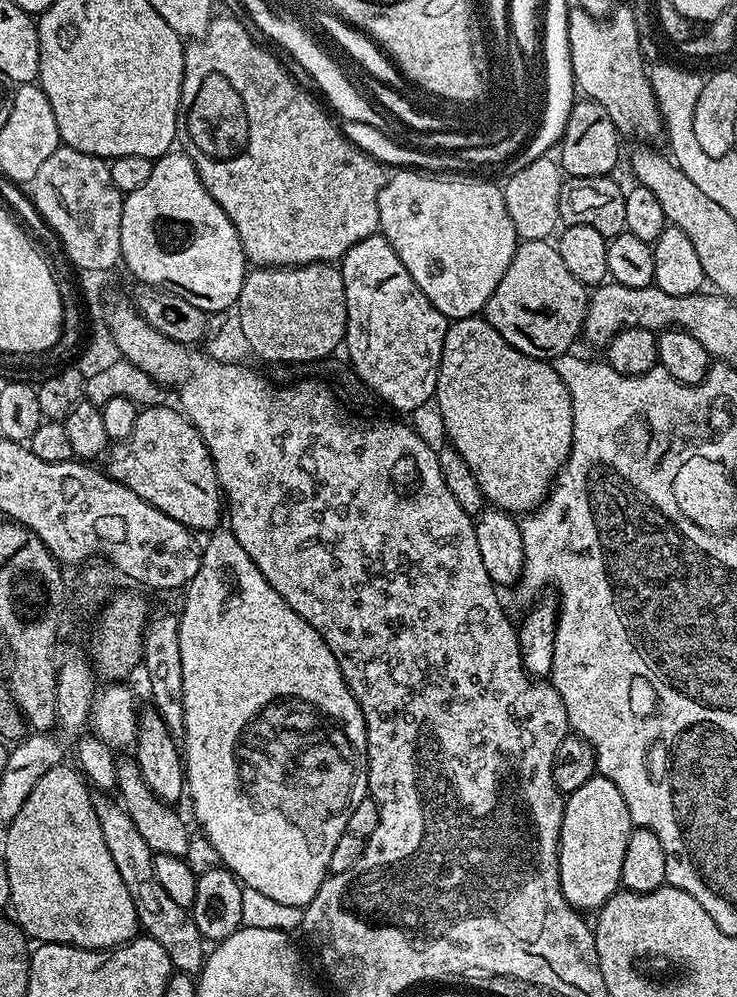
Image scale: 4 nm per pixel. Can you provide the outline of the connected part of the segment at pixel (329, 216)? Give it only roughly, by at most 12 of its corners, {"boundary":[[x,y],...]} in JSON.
{"boundary":[[243,19],[184,50],[176,144],[258,268],[377,235],[385,165]]}

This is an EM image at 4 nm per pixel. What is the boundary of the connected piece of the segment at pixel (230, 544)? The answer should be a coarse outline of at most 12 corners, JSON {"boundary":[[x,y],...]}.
{"boundary":[[216,530],[178,612],[187,799],[303,908],[369,795],[322,634]]}

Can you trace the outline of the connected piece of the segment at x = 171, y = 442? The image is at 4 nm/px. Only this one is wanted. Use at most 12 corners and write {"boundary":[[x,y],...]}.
{"boundary":[[141,407],[102,468],[197,534],[222,493],[179,407]]}

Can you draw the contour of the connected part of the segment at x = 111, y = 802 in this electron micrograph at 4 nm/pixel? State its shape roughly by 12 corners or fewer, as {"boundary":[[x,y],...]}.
{"boundary":[[109,793],[91,805],[139,927],[175,971],[206,959],[191,913],[153,874],[154,854]]}

